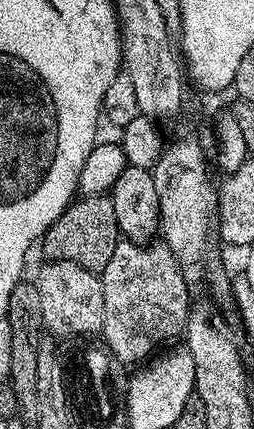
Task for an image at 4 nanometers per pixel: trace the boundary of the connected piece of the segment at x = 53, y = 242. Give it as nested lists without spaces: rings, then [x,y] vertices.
[[[82,195],[72,200],[70,206],[47,227],[40,238],[40,246],[42,245],[43,258],[46,261],[67,261],[76,263],[76,267],[101,271],[107,266],[108,259],[112,258],[119,240],[120,232],[111,198],[106,195]]]

